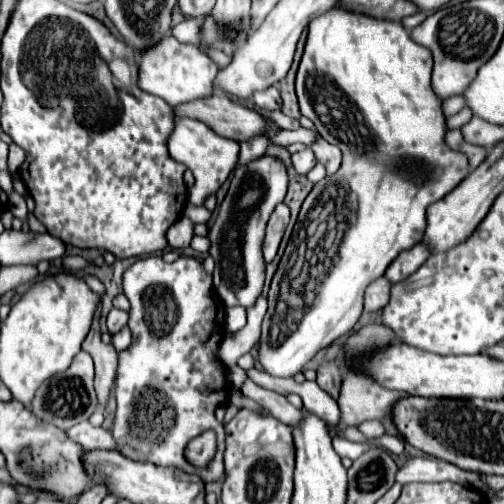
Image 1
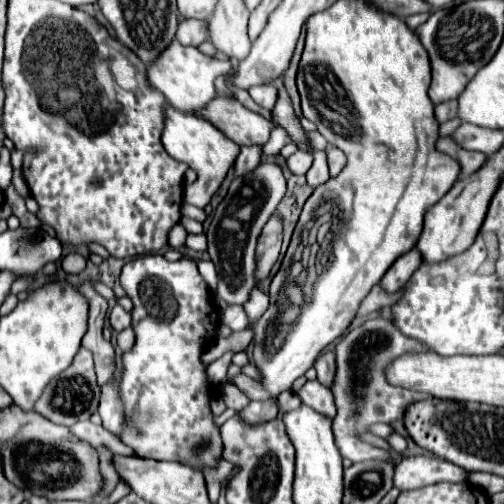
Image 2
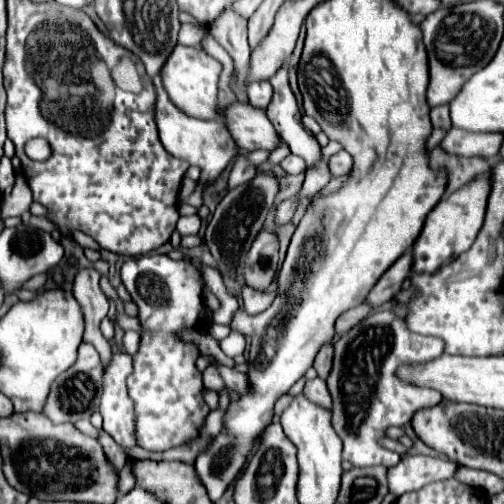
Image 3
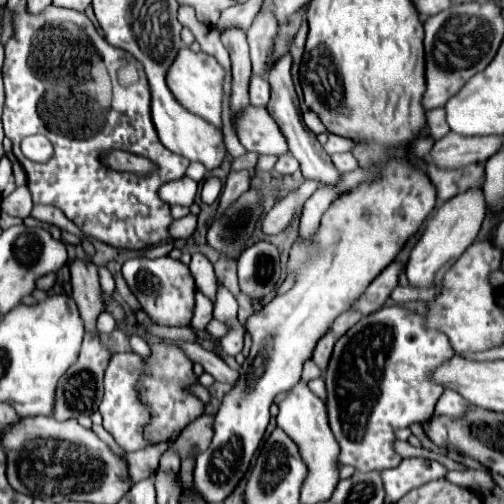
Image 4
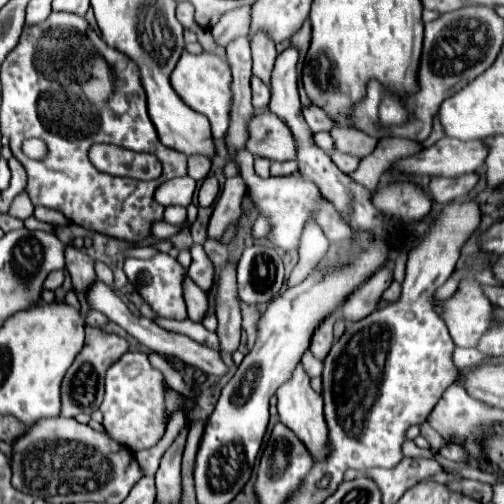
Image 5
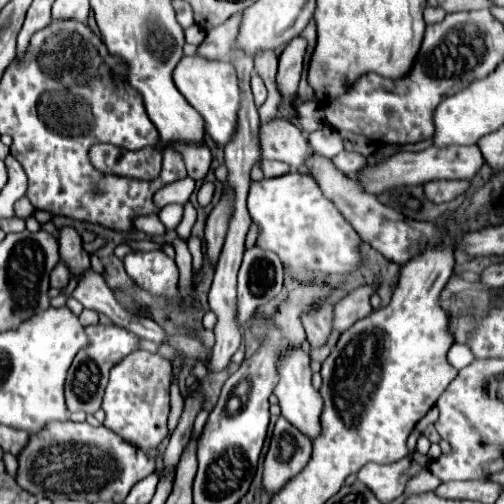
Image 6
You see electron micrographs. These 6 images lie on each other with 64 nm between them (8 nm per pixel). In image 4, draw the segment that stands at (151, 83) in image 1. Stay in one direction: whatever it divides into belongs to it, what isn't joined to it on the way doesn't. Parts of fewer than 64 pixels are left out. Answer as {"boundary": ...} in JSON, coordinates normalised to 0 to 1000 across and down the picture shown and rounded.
{"boundary":[[[361,95],[349,107],[349,119],[329,143],[329,167],[345,183],[345,194],[381,226],[401,230],[405,238],[440,250],[437,222],[440,222],[440,163],[444,163],[444,135],[429,123],[425,111],[405,103],[381,103],[377,95]]]}

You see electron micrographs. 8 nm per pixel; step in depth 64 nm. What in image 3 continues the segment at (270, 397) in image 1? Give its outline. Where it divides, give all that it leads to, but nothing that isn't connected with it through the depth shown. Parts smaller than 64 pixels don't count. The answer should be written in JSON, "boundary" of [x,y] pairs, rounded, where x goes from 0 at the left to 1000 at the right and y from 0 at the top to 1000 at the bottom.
{"boundary":[[[437,726],[437,742],[440,742],[452,770],[460,770],[460,774],[468,774],[476,782],[492,778],[492,746],[488,742],[480,742],[472,734],[456,734],[452,726]]]}

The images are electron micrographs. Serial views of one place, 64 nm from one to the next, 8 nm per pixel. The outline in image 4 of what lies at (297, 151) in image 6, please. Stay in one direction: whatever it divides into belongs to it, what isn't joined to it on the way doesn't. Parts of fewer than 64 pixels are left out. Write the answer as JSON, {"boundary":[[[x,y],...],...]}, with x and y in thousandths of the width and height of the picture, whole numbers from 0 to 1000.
{"boundary":[[[492,210],[468,234],[468,270],[476,286],[512,306],[571,306],[571,286],[528,214]]]}

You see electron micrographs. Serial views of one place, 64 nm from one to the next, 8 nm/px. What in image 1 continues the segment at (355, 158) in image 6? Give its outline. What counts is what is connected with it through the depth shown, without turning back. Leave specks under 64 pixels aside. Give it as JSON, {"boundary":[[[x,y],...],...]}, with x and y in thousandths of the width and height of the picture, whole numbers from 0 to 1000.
{"boundary":[[[627,266],[627,278],[619,282],[619,298],[627,306],[627,317],[647,329],[651,349],[659,349],[675,333],[675,321],[679,321],[675,294],[663,286],[651,286],[635,266]]]}

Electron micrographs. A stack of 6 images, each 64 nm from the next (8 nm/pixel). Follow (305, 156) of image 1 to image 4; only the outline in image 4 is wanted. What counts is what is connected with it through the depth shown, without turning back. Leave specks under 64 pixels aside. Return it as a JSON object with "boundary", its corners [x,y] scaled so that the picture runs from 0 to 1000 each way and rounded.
{"boundary":[[[575,306],[556,310],[556,317],[552,317],[548,329],[544,329],[544,337],[556,341],[556,345],[583,345],[591,333],[595,333],[591,317],[587,317],[583,310],[575,310]]]}

